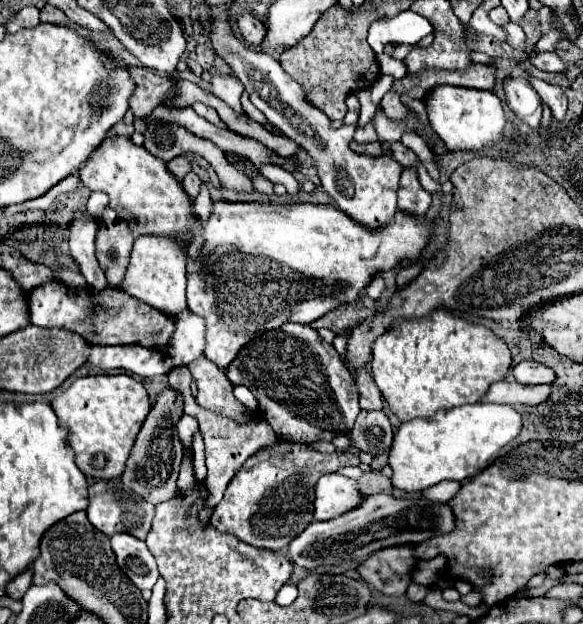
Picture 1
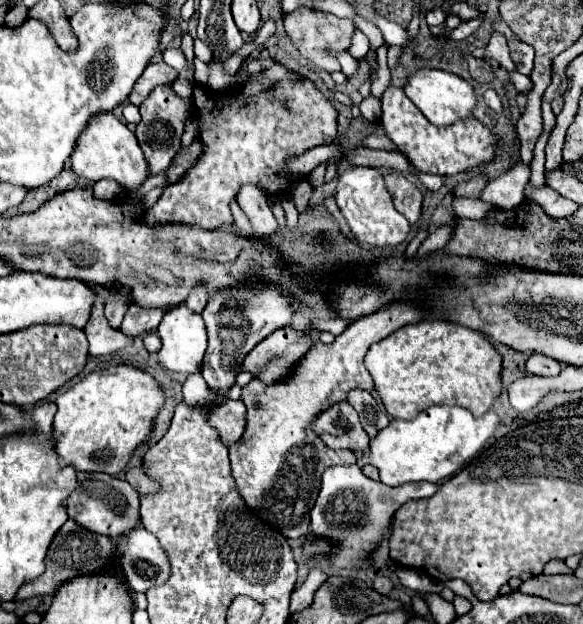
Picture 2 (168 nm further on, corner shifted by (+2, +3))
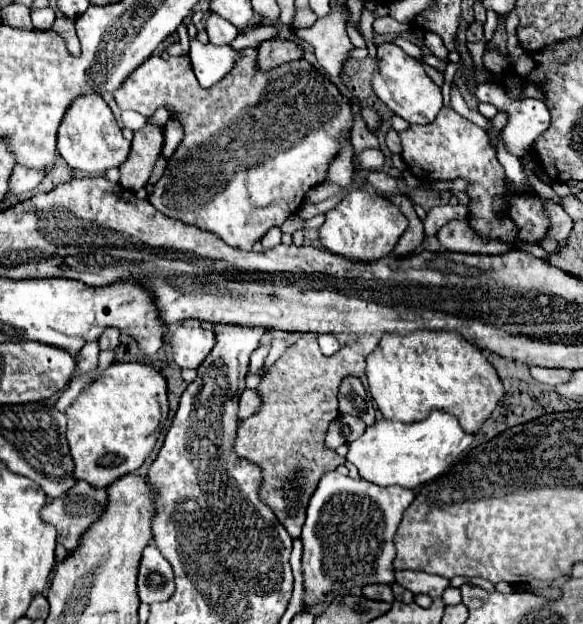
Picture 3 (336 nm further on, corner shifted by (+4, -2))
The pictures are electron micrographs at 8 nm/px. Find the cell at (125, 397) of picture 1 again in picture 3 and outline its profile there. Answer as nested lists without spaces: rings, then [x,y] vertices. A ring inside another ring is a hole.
[[[113,363],[101,371],[91,383],[83,387],[75,403],[65,411],[69,417],[67,423],[67,441],[75,461],[75,477],[87,481],[95,489],[111,485],[111,481],[137,471],[143,461],[149,457],[157,443],[157,433],[163,417],[169,413],[167,403],[167,379],[161,371],[143,363]]]

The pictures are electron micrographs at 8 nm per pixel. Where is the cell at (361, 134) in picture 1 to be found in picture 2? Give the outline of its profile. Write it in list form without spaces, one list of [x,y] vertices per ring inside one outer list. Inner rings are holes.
[[[387,44],[377,50],[377,68],[371,74],[371,92],[375,98],[381,98],[383,92],[391,86],[391,72],[387,68]]]

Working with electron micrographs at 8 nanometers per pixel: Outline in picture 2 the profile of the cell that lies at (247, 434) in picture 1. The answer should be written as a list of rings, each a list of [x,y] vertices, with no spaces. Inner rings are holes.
[[[229,400],[217,408],[213,408],[207,416],[211,428],[219,432],[223,446],[233,446],[241,440],[245,426],[247,426],[247,412],[241,400]]]

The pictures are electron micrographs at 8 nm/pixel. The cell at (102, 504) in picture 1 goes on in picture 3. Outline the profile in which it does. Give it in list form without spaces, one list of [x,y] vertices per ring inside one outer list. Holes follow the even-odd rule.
[[[77,481],[65,497],[47,499],[41,517],[43,523],[57,529],[57,543],[67,551],[79,545],[81,533],[103,513],[107,505],[107,491],[95,489],[85,481]]]

